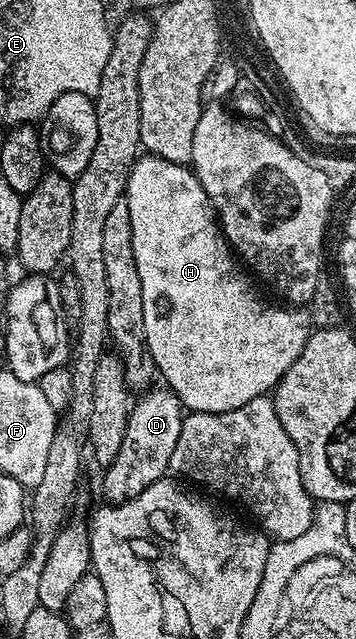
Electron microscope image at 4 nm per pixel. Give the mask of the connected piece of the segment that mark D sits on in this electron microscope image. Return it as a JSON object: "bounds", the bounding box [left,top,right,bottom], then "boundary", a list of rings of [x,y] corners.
{"bounds":[101,385,183,504],"boundary":[[[165,385],[151,386],[133,400],[128,429],[124,429],[124,441],[120,444],[120,453],[116,453],[109,467],[101,472],[102,495],[107,504],[127,503],[140,497],[140,493],[144,493],[148,485],[152,485],[170,471],[172,449],[176,449],[176,441],[180,441],[183,418],[181,399]]]}

